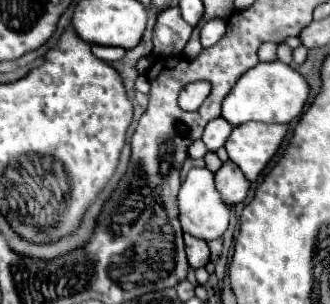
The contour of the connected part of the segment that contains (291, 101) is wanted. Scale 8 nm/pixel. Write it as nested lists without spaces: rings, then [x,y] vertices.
[[[270,61],[270,63],[258,63],[238,83],[232,87],[230,95],[226,95],[222,103],[222,117],[230,125],[242,125],[248,121],[260,121],[260,123],[290,123],[294,121],[306,101],[310,97],[310,85],[308,81],[290,65],[282,61]]]

